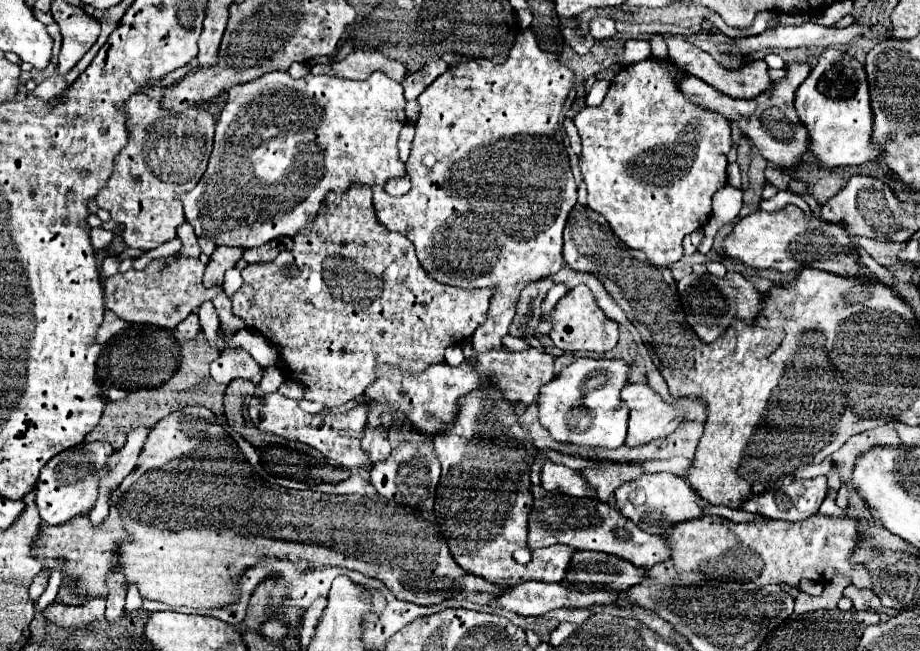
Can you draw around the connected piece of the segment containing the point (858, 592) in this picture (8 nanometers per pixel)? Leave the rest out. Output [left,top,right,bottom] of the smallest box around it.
[844,585,896,617]

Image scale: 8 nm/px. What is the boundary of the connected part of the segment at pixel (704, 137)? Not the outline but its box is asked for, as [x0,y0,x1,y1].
[574,57,732,267]

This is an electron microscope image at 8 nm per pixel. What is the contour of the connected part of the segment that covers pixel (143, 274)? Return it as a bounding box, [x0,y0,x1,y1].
[106,255,222,329]

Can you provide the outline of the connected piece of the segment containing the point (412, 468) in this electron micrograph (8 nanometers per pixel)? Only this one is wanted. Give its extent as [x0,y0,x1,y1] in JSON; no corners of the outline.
[370,431,440,511]

